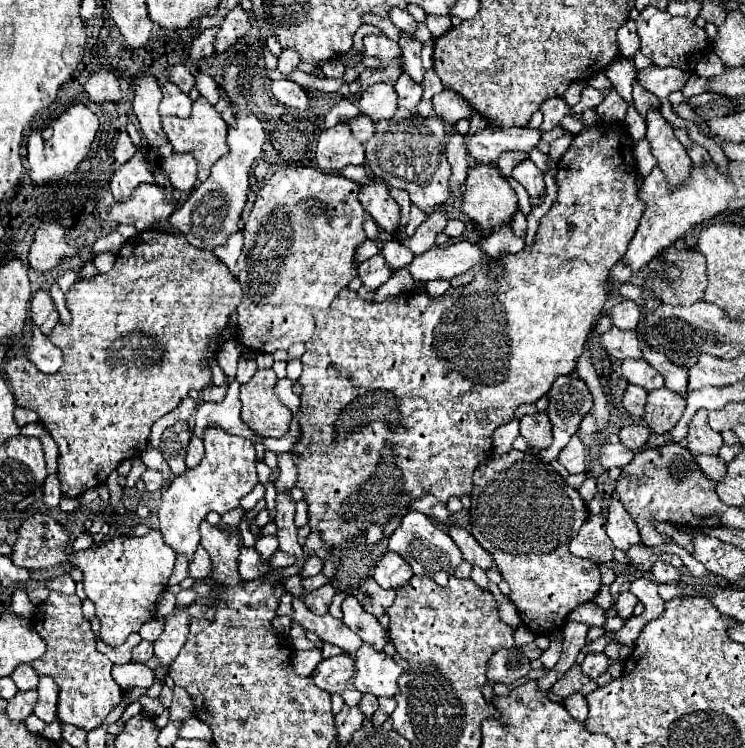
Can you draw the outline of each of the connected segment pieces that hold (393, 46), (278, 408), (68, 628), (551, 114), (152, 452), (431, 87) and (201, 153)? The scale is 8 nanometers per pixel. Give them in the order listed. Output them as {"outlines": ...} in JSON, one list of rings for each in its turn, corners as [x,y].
{"outlines":[[[[366,35],[364,37],[364,59],[362,63],[368,69],[386,69],[394,59],[400,57],[400,45],[384,35]]],[[[258,369],[248,383],[240,385],[242,421],[262,437],[282,437],[292,421],[292,411],[272,393],[276,381],[272,369]]],[[[52,591],[48,599],[36,607],[32,623],[48,647],[44,657],[34,661],[32,667],[38,675],[48,675],[58,683],[60,721],[82,727],[86,731],[98,727],[106,719],[106,715],[120,703],[122,689],[110,675],[112,661],[96,649],[90,621],[86,621],[82,615],[82,601],[78,599],[78,595]]],[[[554,97],[554,99],[548,99],[542,103],[540,107],[542,115],[544,115],[544,123],[540,125],[542,131],[550,131],[554,125],[562,123],[562,119],[566,115],[572,115],[572,107],[566,105],[566,101],[562,97]]],[[[148,447],[148,449],[142,453],[140,459],[144,461],[144,465],[146,465],[148,469],[158,469],[158,471],[164,475],[164,479],[170,481],[172,473],[170,473],[170,469],[168,469],[168,465],[166,465],[166,461],[164,461],[164,457],[162,457],[162,453],[160,453],[158,449]]],[[[426,69],[426,71],[424,71],[424,83],[422,83],[422,87],[424,87],[422,99],[432,99],[436,93],[442,91],[442,81],[440,81],[440,77],[434,73],[434,69]]],[[[202,97],[192,103],[192,115],[186,119],[180,117],[162,117],[162,127],[172,143],[176,153],[192,153],[198,161],[198,181],[204,181],[210,175],[210,167],[228,153],[226,145],[226,121],[220,113]]]]}

